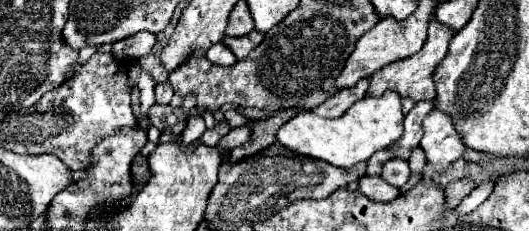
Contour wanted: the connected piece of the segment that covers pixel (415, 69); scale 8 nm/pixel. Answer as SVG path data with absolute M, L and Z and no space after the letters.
M434 18L430 22L430 28L428 28L428 38L422 46L422 50L406 60L398 60L386 68L380 68L372 78L370 78L370 86L368 86L368 92L366 96L380 96L384 94L388 88L390 90L396 90L402 98L412 98L414 102L420 102L420 100L434 100L436 98L436 90L434 90L434 80L432 80L432 74L434 74L434 68L442 62L442 58L446 56L448 52L448 42L450 38L454 36L454 32L450 32L450 28L438 24Z

